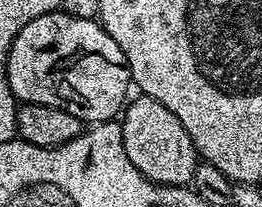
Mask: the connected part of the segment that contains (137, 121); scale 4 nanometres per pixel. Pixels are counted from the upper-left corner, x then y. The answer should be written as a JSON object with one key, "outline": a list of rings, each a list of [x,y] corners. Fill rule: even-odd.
{"outline":[[[142,95],[136,98],[136,101],[132,100],[121,113],[121,147],[127,156],[127,164],[137,167],[141,175],[159,185],[187,185],[195,174],[197,164],[195,144],[193,139],[189,139],[189,131],[185,131],[185,127],[181,127],[181,119],[177,119],[177,115],[169,111],[169,107],[157,103],[157,99]]]}

